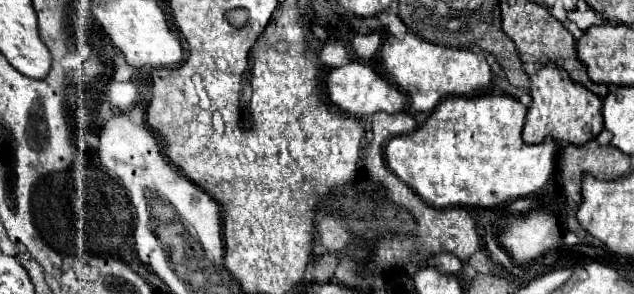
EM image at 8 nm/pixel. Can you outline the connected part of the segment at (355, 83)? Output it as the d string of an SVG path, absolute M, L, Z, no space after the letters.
M348 62L344 66L332 68L328 72L326 78L326 88L328 88L328 96L330 100L344 112L356 116L356 118L364 118L376 112L400 112L406 106L406 96L404 92L400 92L396 86L392 86L388 80L384 80L382 76L378 76L370 66L364 66L360 62Z

